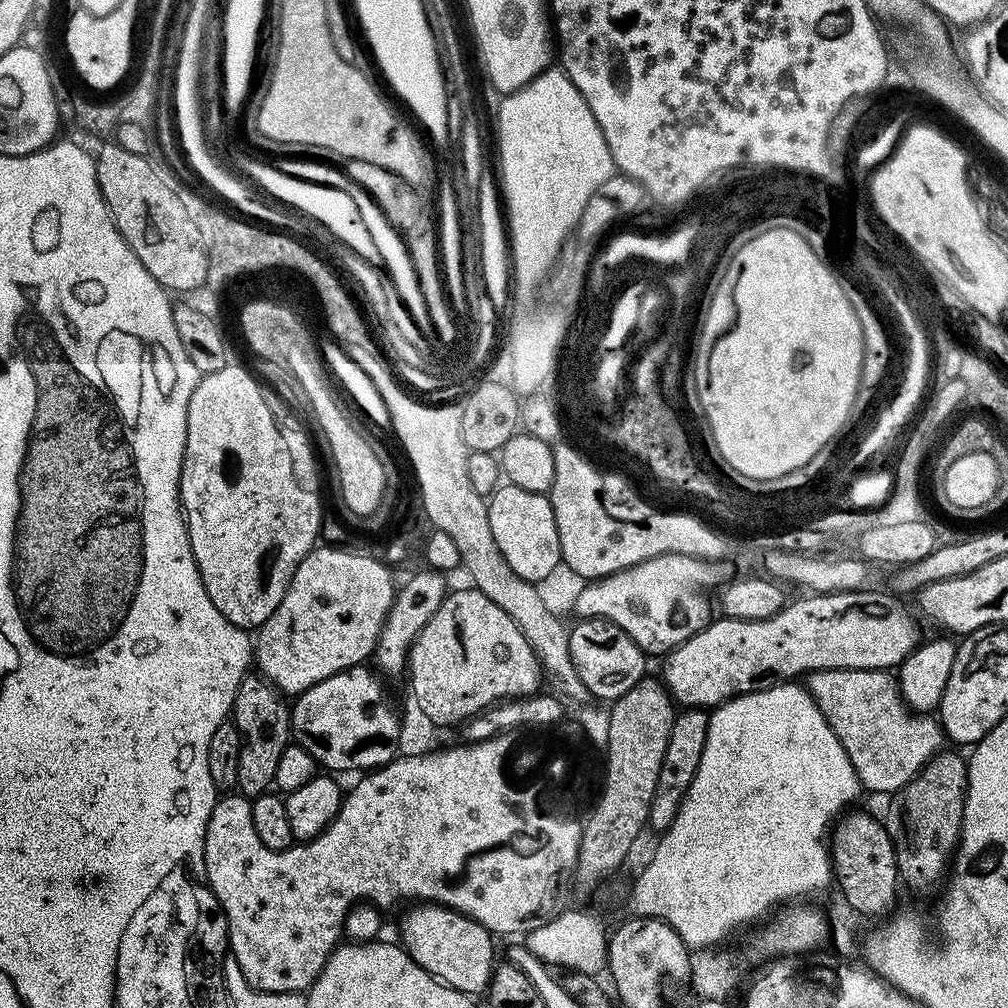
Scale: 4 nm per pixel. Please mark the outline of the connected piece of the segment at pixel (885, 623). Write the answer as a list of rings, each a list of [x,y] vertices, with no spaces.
[[[872,591],[804,594],[801,600],[785,603],[781,612],[765,620],[713,619],[702,631],[663,657],[662,683],[677,705],[712,710],[735,696],[761,692],[775,684],[786,684],[809,672],[835,668],[895,669],[922,643],[920,628],[916,625],[917,617],[912,617],[904,609],[900,601],[903,599],[897,598],[891,591]]]

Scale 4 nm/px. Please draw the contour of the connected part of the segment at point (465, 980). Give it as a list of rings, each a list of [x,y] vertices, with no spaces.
[[[416,902],[412,908],[400,920],[399,943],[410,959],[422,970],[426,970],[436,980],[443,980],[454,990],[466,992],[469,996],[476,998],[487,989],[488,983],[492,981],[494,971],[494,959],[492,960],[492,940],[493,933],[488,932],[477,920],[472,920],[463,912],[456,912],[453,908],[445,908],[442,904],[426,904]]]

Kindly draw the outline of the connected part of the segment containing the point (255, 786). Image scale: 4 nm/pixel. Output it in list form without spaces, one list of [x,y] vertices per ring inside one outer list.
[[[249,674],[238,686],[230,720],[240,735],[236,788],[242,796],[249,798],[261,796],[275,785],[282,750],[286,750],[286,746],[293,739],[292,710],[289,701],[263,676]]]

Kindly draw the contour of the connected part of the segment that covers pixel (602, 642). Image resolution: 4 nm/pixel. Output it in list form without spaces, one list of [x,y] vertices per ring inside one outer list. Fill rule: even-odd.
[[[580,618],[575,622],[577,624],[571,625],[568,634],[570,662],[574,662],[574,670],[578,670],[578,678],[582,678],[582,686],[586,686],[589,697],[614,702],[626,695],[639,680],[645,679],[646,654],[622,626],[614,626],[609,620]]]

